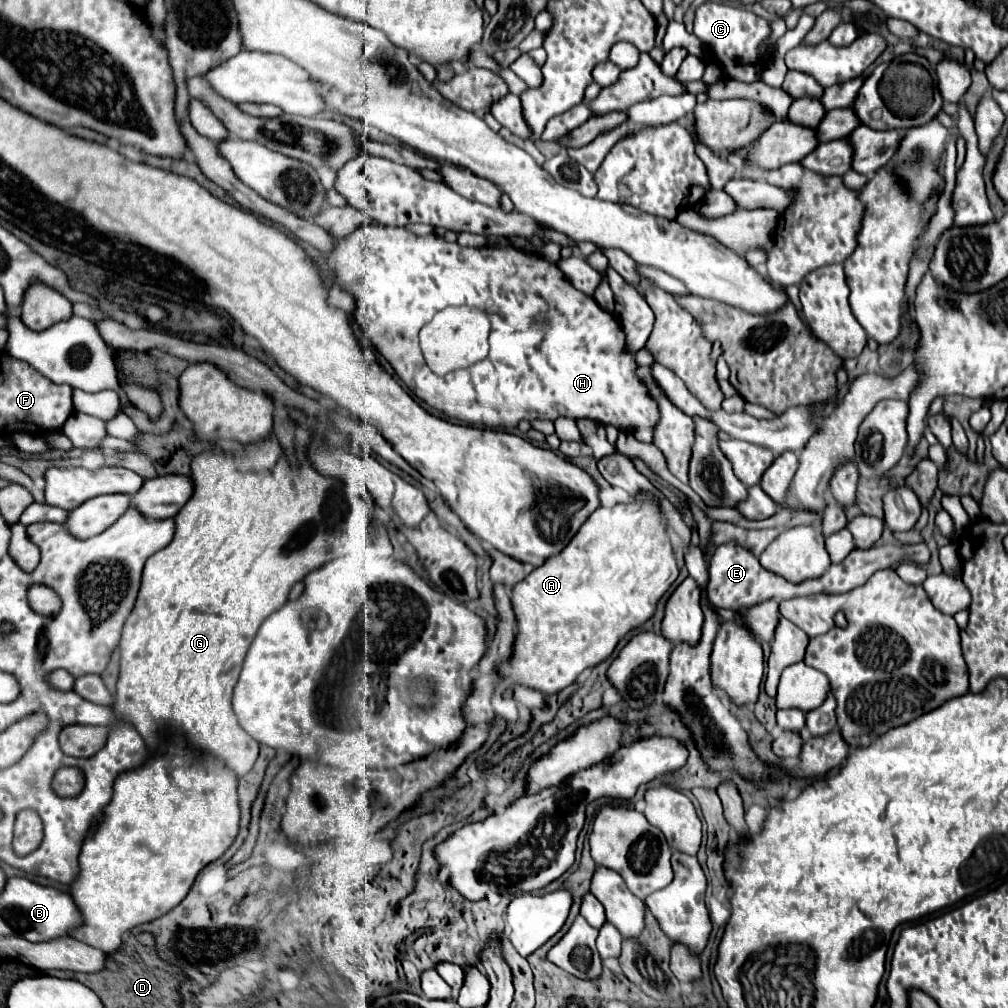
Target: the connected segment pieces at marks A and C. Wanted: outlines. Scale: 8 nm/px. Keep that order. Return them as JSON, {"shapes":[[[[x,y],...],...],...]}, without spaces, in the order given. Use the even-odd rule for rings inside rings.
{"shapes":[[[[639,494],[635,498],[635,502],[631,504],[615,504],[611,508],[597,508],[587,520],[585,524],[579,528],[579,532],[573,536],[573,540],[555,556],[549,556],[539,568],[535,568],[525,580],[521,580],[519,584],[513,586],[513,594],[511,594],[511,604],[513,604],[513,612],[515,612],[515,654],[511,654],[503,664],[499,664],[499,676],[503,674],[503,680],[511,680],[511,684],[515,686],[525,686],[525,688],[531,688],[531,690],[539,690],[541,694],[557,694],[561,692],[563,688],[567,688],[569,684],[575,682],[575,678],[587,670],[587,668],[593,668],[597,664],[601,664],[605,658],[611,656],[611,652],[615,650],[617,642],[633,628],[641,626],[647,618],[653,616],[655,612],[655,606],[659,602],[659,598],[669,590],[669,586],[675,582],[679,570],[677,570],[677,564],[675,564],[675,556],[673,556],[673,548],[671,548],[671,542],[665,534],[665,526],[661,524],[661,518],[659,518],[659,508],[655,504],[655,500],[647,494]]],[[[705,2],[695,12],[693,34],[707,46],[707,50],[717,58],[717,62],[721,62],[723,72],[735,80],[753,82],[761,78],[763,58],[759,56],[757,48],[769,36],[769,32],[771,28],[763,18],[743,8],[733,8],[733,6],[717,4],[717,2]]]]}

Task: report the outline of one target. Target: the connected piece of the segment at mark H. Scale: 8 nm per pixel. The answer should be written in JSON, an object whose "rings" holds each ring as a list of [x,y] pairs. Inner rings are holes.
{"rings":[[[365,224],[359,230],[355,230],[351,236],[345,238],[337,238],[335,248],[329,254],[323,254],[325,258],[329,258],[329,270],[333,276],[333,282],[347,288],[349,292],[355,294],[357,298],[357,310],[355,310],[355,318],[359,322],[359,326],[363,328],[363,332],[371,338],[373,346],[391,362],[391,366],[395,368],[397,376],[411,388],[413,394],[417,394],[419,398],[423,398],[429,406],[433,406],[435,410],[443,410],[446,418],[454,423],[471,424],[471,426],[515,426],[519,420],[533,420],[533,418],[549,418],[555,420],[557,416],[569,416],[569,418],[591,418],[597,420],[601,424],[613,424],[619,430],[627,430],[631,432],[637,440],[641,442],[651,442],[653,436],[653,426],[659,420],[659,412],[657,412],[657,404],[655,400],[647,394],[647,388],[635,378],[635,358],[633,352],[625,354],[625,334],[619,326],[619,322],[613,318],[613,314],[605,312],[595,300],[593,296],[587,296],[579,290],[575,290],[563,276],[561,270],[555,264],[549,264],[547,260],[543,260],[537,254],[525,254],[521,250],[515,250],[513,246],[509,248],[493,248],[493,246],[483,246],[483,248],[461,248],[455,242],[449,244],[443,238],[429,234],[429,236],[413,236],[411,232],[403,230],[403,228],[389,228],[389,226],[373,226],[373,224]],[[459,306],[467,306],[467,308],[480,309],[487,312],[489,320],[491,320],[491,336],[489,336],[489,344],[491,344],[491,354],[493,360],[489,360],[489,356],[485,360],[481,360],[479,364],[473,364],[473,368],[463,368],[463,370],[455,370],[449,372],[447,376],[437,376],[431,372],[431,368],[427,368],[421,348],[419,348],[419,330],[439,312],[445,308],[459,308]]]}

